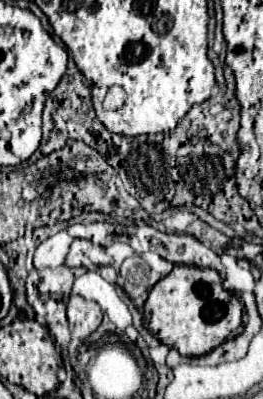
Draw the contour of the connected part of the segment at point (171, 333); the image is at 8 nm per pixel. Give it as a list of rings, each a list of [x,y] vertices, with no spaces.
[[[175,265],[169,275],[161,277],[149,291],[143,307],[149,331],[161,343],[187,357],[201,357],[219,347],[241,325],[241,315],[241,301],[223,289],[217,271],[189,265]]]

